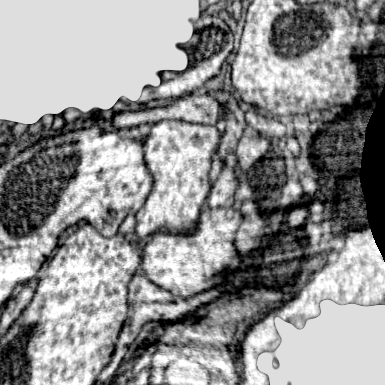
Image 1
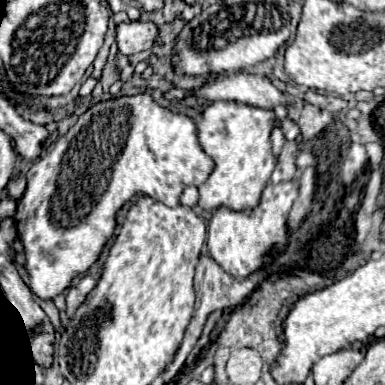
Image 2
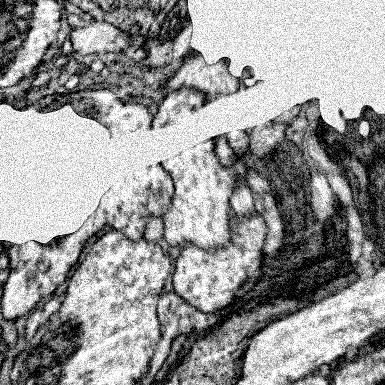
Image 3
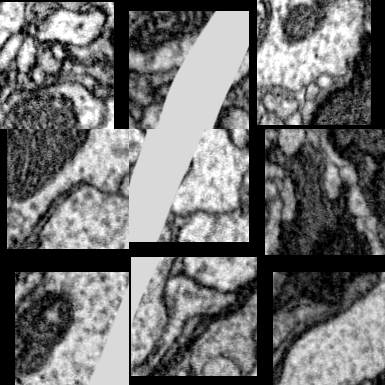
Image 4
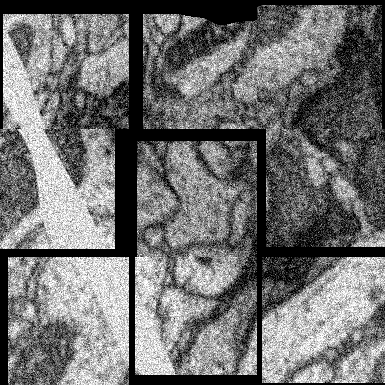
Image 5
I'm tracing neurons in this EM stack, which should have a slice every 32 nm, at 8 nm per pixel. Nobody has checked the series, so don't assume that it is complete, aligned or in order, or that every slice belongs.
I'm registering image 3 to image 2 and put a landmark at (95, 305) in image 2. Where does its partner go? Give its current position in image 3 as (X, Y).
(56, 329)

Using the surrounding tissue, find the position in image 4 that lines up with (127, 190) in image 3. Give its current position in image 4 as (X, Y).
(109, 149)

